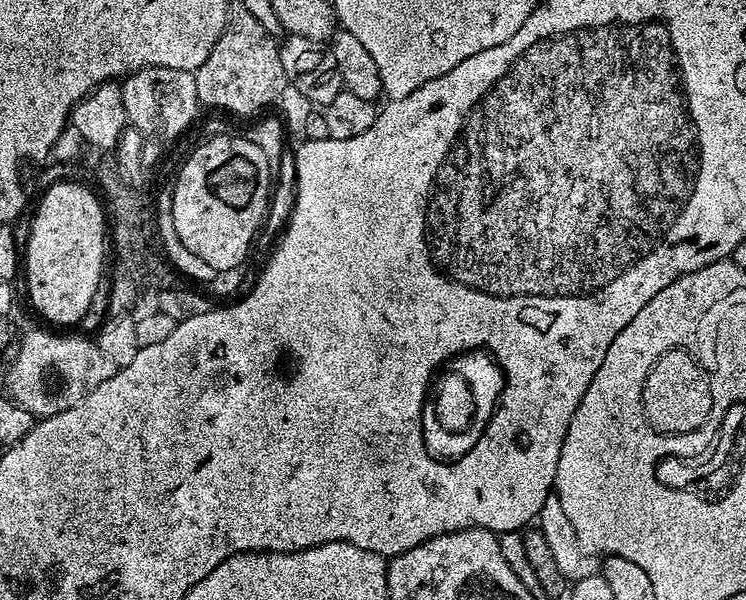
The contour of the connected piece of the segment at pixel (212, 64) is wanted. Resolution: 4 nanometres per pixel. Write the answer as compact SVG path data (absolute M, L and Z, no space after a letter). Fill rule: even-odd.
M239 6L233 7L229 11L228 24L224 28L224 33L220 35L214 50L210 52L206 62L202 62L202 66L196 69L195 74L201 105L205 109L221 108L222 111L233 112L236 116L253 115L252 117L255 117L260 114L255 114L255 112L262 111L267 104L275 105L286 91L288 84L286 74L282 70L280 44L277 39L264 29L262 22L258 22L258 18L254 18L254 14L250 14L250 10Z

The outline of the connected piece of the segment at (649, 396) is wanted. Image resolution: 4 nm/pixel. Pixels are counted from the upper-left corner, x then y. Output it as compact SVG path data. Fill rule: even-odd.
M682 348L662 354L646 378L642 402L648 425L656 432L666 436L684 436L687 432L697 432L712 414L712 391L705 369Z

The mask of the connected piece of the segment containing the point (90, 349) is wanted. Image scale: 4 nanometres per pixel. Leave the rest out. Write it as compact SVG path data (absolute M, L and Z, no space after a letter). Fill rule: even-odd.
M36 328L21 344L19 341L11 353L12 361L4 372L4 384L8 387L6 392L12 403L34 418L54 416L70 410L86 393L106 382L106 378L110 378L114 371L110 358L102 354L95 339L59 336L56 333L59 331L48 331L52 332Z

